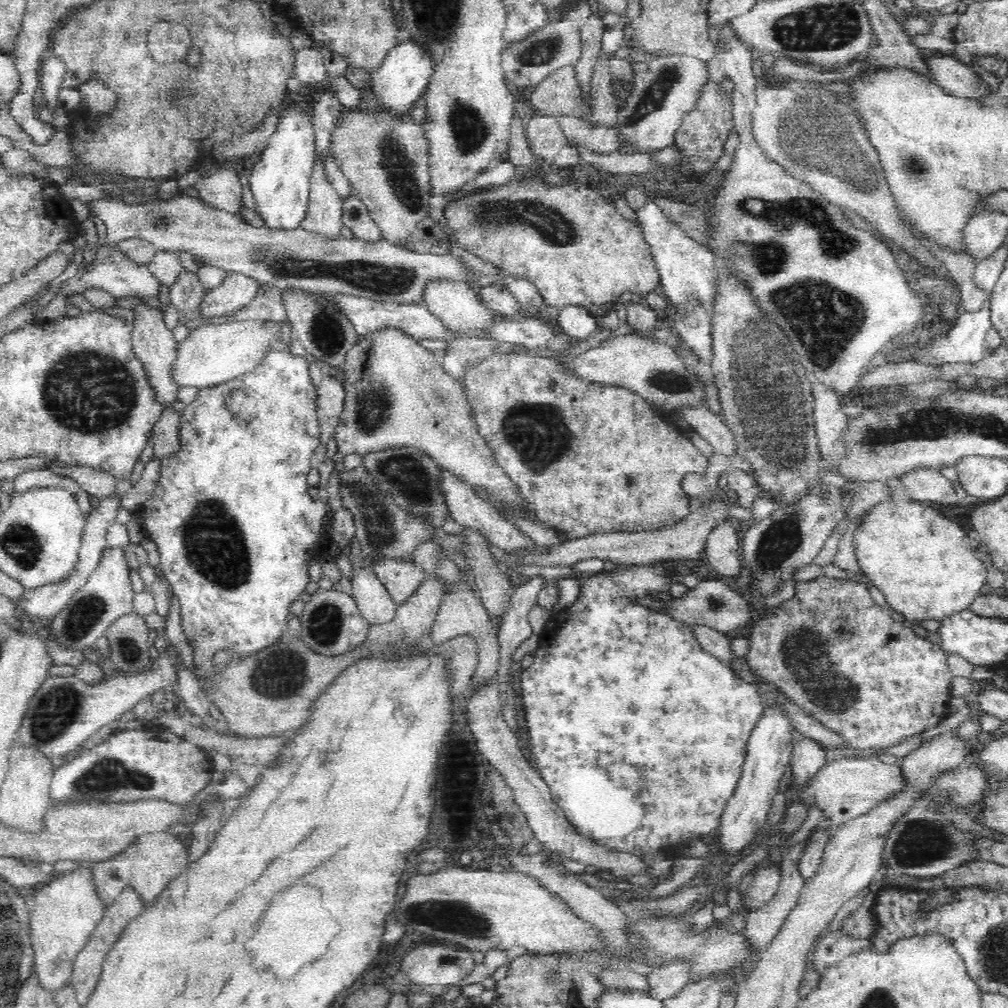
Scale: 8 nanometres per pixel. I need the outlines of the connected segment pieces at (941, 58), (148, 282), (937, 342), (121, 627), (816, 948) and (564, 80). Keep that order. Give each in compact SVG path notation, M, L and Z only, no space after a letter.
M938 52L924 59L931 81L941 86L946 93L966 98L984 98L990 94L990 86L957 57Z
M107 244L98 248L93 265L88 266L88 268L85 268L75 276L72 276L72 278L64 280L61 284L62 286L60 286L58 297L66 298L72 296L72 294L80 294L80 292L84 293L90 288L104 290L110 293L116 300L130 296L142 296L144 298L158 297L160 292L160 282L147 266L138 266L137 264L130 262L117 249L117 245L107 246Z
M988 296L982 304L980 310L968 313L966 312L957 322L956 327L948 334L948 337L934 336L930 339L924 348L920 348L916 362L922 364L939 366L946 363L963 363L978 365L986 356L986 347L984 337L989 328L992 328L991 296Z
M130 611L117 616L103 632L103 636L107 638L107 643L109 644L107 665L123 672L143 669L151 660L147 643L149 631L145 615Z
M839 930L827 931L813 944L812 953L809 958L813 962L813 967L822 976L828 965L834 964L850 953L870 945L872 945L870 940L848 938Z
M568 63L557 68L535 85L529 102L541 114L579 116L583 112L584 104L579 100L580 87L577 85L574 65Z

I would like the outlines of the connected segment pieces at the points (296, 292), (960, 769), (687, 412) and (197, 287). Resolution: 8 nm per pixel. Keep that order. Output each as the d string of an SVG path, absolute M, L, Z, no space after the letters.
M301 288L282 290L282 303L286 308L287 322L291 325L293 338L304 346L307 353L331 367L342 366L347 350L350 350L360 337L341 306L324 294L317 296L316 293Z
M962 763L954 770L944 770L934 778L936 785L948 792L957 804L967 806L973 814L980 812L980 802L989 780L986 773L975 763Z
M704 404L683 407L681 418L688 423L712 448L716 454L734 456L738 445L731 429L723 422L721 414L713 413Z
M182 269L176 282L170 285L170 301L181 315L187 320L198 320L198 310L206 292L202 287L199 276L190 270Z

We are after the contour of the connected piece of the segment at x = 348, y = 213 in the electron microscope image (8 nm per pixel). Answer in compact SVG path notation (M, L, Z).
M353 194L342 203L342 224L352 230L354 239L380 242L382 232L380 227L373 221L367 206Z

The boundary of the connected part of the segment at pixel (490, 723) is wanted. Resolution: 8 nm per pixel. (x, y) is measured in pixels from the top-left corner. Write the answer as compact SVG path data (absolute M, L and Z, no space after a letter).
M498 673L492 684L482 684L478 692L472 694L472 700L468 702L468 716L472 734L476 738L478 752L482 752L484 758L490 761L505 777L506 783L513 789L518 807L526 814L530 827L534 830L535 837L545 848L560 852L568 858L571 865L595 866L598 869L607 870L617 878L645 874L645 868L639 857L628 852L620 852L594 841L592 838L580 834L574 827L562 808L559 808L551 796L550 788L543 779L541 772L534 770L530 761L524 756L524 748L520 747L516 735L507 727L502 716L500 699L498 696Z

